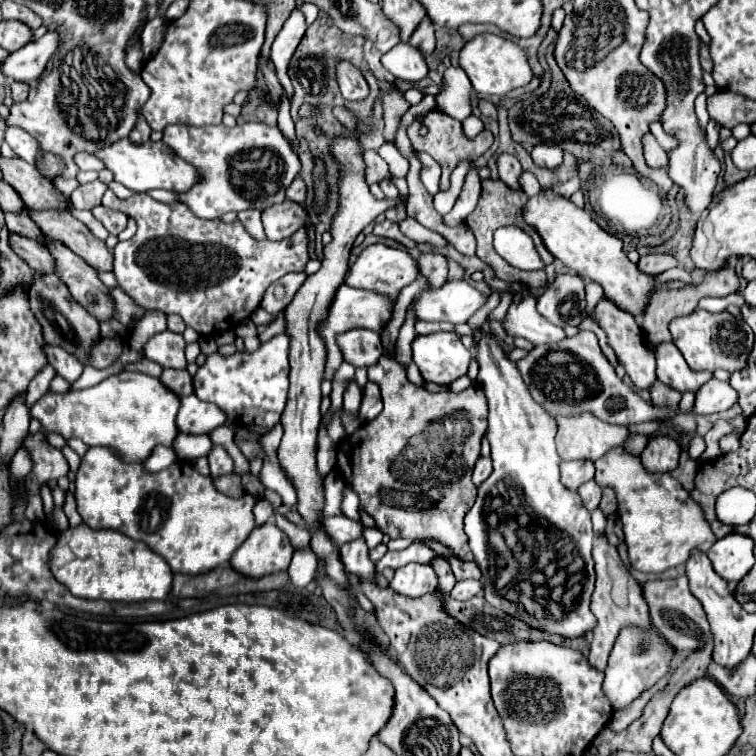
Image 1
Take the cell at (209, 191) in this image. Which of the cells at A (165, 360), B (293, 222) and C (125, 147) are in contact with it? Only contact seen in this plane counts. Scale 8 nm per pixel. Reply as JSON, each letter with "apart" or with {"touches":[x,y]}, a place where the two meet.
{"A":"apart","B":{"touches":[273,204]},"C":{"touches":[184,161]}}

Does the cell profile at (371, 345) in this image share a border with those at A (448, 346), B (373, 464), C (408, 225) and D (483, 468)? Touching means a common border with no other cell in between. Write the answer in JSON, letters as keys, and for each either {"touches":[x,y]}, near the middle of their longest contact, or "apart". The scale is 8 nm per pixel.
{"A":"apart","B":{"touches":[375,362]},"C":"apart","D":"apart"}

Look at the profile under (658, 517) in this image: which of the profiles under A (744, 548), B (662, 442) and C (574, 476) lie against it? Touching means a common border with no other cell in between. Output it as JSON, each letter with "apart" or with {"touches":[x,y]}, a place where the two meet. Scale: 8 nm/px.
{"A":{"touches":[711,545]},"B":{"touches":[648,469]},"C":{"touches":[595,470]}}

